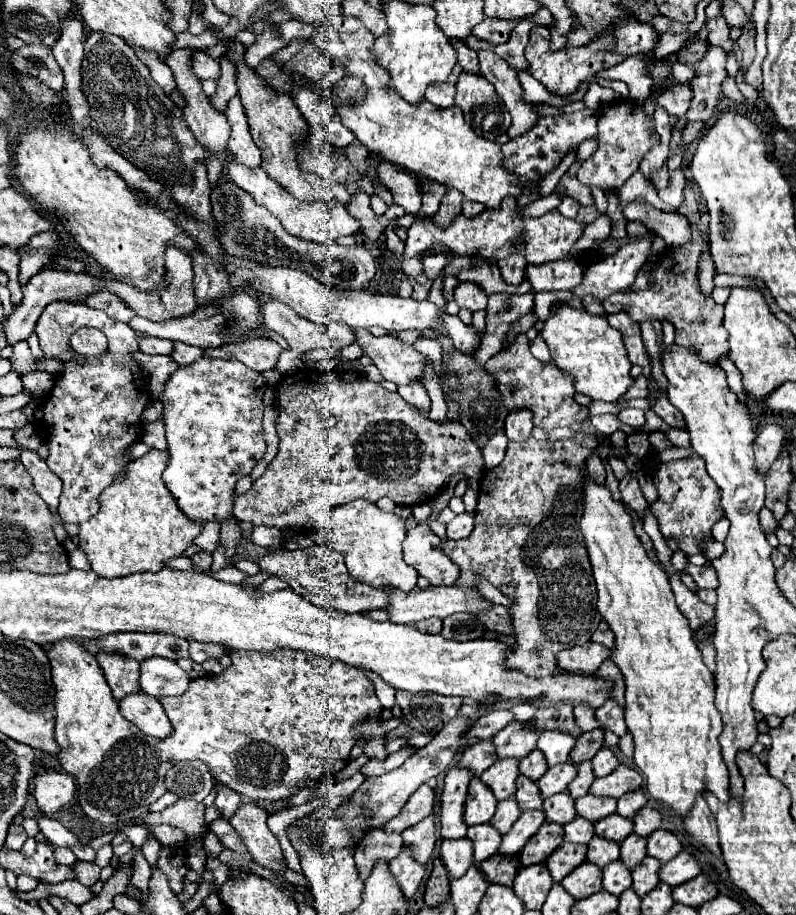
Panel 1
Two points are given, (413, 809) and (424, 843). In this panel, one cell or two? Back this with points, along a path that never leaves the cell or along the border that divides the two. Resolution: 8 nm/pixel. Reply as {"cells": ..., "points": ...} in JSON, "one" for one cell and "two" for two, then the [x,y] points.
{"cells":"two","points":[[401,834],[404,830],[419,824],[433,812]]}

